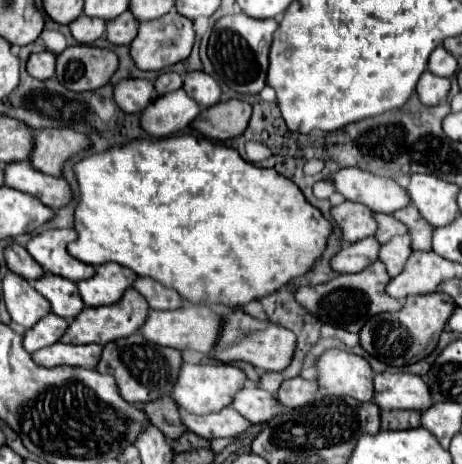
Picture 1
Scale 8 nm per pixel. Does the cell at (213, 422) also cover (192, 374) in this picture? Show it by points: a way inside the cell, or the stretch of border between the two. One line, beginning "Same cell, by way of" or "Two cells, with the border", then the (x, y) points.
Two cells, with the border (181, 410), (193, 413), (194, 415), (207, 415), (208, 413), (221, 411), (224, 407), (231, 406)

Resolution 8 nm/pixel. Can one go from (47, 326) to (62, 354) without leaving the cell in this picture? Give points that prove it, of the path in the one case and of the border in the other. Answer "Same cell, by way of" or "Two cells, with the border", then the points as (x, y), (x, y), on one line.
Two cells, with the border (31, 354), (34, 353), (34, 351), (39, 351), (44, 347), (48, 347), (48, 345), (53, 345), (54, 343), (59, 342)

